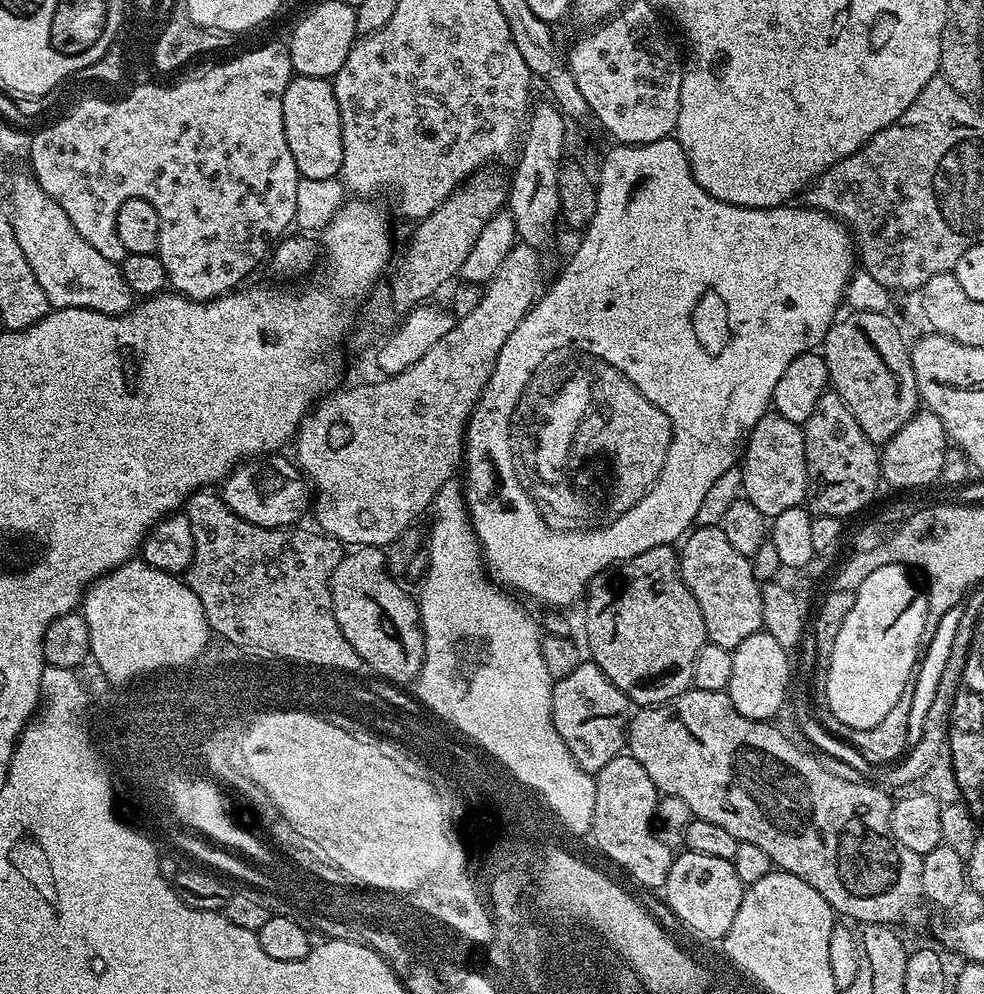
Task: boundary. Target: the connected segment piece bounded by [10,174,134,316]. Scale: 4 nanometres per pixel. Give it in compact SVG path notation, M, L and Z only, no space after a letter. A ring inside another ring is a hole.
M25 174L15 180L16 177L10 184L14 238L18 238L18 246L22 246L22 254L26 262L30 262L30 270L34 270L34 278L38 278L42 290L46 290L49 305L53 309L98 310L111 316L130 311L134 297L130 286L126 286L126 278L122 278L119 264L110 262L110 258L102 258L102 254L98 254L78 230L74 230L74 222L66 218L66 210L42 190L35 176Z

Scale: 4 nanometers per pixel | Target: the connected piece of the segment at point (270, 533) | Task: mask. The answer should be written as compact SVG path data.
M201 490L186 501L186 515L194 534L194 558L187 574L192 577L193 588L203 597L212 624L236 643L265 648L286 657L295 656L299 665L313 665L317 669L337 667L344 674L359 673L359 668L365 667L364 659L346 642L332 609L332 575L346 554L345 545L311 527L254 526L254 522L246 522L246 518L238 518L238 514L231 512L223 499L212 492L215 491Z

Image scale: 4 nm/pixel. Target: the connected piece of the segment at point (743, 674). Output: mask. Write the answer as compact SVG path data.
M758 631L754 634L750 634L750 638L746 638L746 642L739 644L737 648L732 652L732 657L734 658L734 666L730 669L730 682L726 689L730 702L734 702L734 710L738 710L738 714L742 714L742 718L750 718L751 720L762 720L765 722L771 721L778 714L780 708L785 707L786 701L784 700L788 696L788 684L790 688L790 681L794 676L794 664L793 661L788 661L788 656L790 656L789 649L782 646L782 642L778 642L774 638L774 634L770 634L766 631Z

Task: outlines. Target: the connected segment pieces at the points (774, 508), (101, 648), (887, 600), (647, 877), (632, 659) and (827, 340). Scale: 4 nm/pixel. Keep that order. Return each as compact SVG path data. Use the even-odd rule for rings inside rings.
M775 410L769 411L748 436L742 453L742 471L743 495L766 518L782 514L782 510L801 507L808 494L803 427L790 422L790 418L782 418Z
M133 558L105 576L99 576L96 583L85 592L82 615L90 630L90 656L100 675L110 685L120 686L124 680L128 680L128 676L148 672L148 668L184 664L184 660L192 660L192 656L200 652L200 644L204 644L204 616L200 616L200 604L196 604L196 596L192 596L192 592L180 588L176 580L168 580L171 574L150 567L143 559Z
M903 564L878 566L878 570L866 573L862 586L854 589L850 610L844 613L844 621L834 641L830 657L829 677L826 679L826 698L830 707L836 708L836 715L847 723L857 726L876 724L877 718L886 718L888 705L898 702L902 690L913 679L921 658L920 635L926 626L928 598L923 591L916 589L912 581L913 573Z
M631 754L615 756L600 772L595 773L596 836L604 844L605 857L613 860L624 872L629 872L644 888L663 889L674 859L673 849L667 848L656 837L652 816L656 813L658 793L650 774Z
M671 544L654 546L646 554L617 563L615 567L594 577L586 589L588 613L584 616L584 632L588 635L591 663L597 664L636 706L655 706L678 698L692 687L694 658L706 643L708 635L702 622L702 610L694 594L680 574L678 552Z
M849 311L849 316L841 315L824 335L822 355L828 367L831 391L838 393L842 402L854 414L862 434L877 446L887 444L906 422L918 411L918 397L912 358L900 341L900 332L891 326L888 312L872 313ZM860 328L884 328L876 344Z

